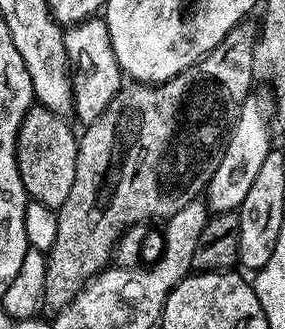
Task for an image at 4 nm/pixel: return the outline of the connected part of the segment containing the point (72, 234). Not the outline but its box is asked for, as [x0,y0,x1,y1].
[42,21,257,313]

